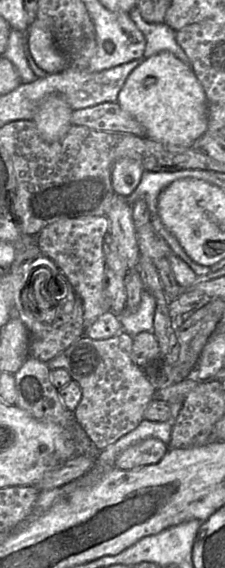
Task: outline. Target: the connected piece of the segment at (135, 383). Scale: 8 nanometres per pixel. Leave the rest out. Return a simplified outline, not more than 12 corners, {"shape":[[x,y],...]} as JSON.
{"shape":[[124,330],[47,362],[81,387],[74,418],[100,451],[134,430],[155,388]]}

